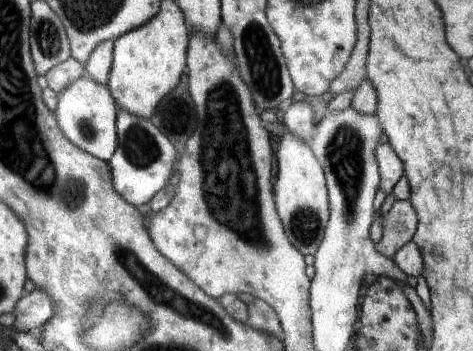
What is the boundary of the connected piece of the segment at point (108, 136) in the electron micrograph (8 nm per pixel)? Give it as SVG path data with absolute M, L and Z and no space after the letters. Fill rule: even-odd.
M87 75L72 80L60 92L55 110L60 130L63 130L63 133L76 146L79 146L80 150L107 163L119 148L119 140L116 140L116 130L118 129L116 114L119 114L119 110L116 108L116 101L111 91L107 86L94 82Z

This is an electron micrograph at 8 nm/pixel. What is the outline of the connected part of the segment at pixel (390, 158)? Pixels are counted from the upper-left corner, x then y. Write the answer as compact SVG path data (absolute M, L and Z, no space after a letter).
M387 142L378 146L375 152L378 170L380 170L380 186L376 193L376 212L380 211L380 206L384 202L384 198L392 193L396 182L404 176L404 166L398 158L398 154L394 152L394 148Z

